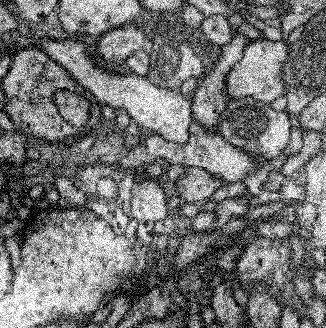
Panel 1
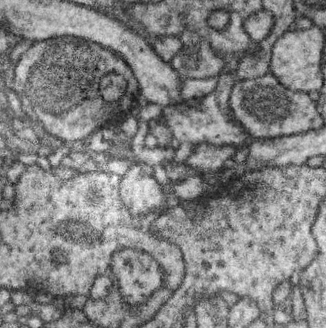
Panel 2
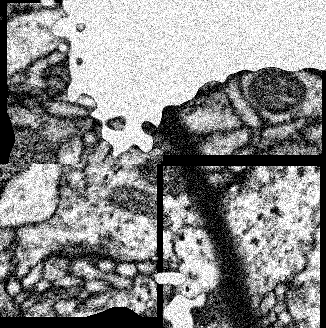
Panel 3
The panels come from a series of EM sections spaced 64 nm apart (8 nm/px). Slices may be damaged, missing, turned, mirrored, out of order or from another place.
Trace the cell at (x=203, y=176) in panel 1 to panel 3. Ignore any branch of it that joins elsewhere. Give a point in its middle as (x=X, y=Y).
(x=220, y=147)

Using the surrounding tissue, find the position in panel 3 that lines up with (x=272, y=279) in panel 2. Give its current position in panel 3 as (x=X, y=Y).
(x=263, y=285)

